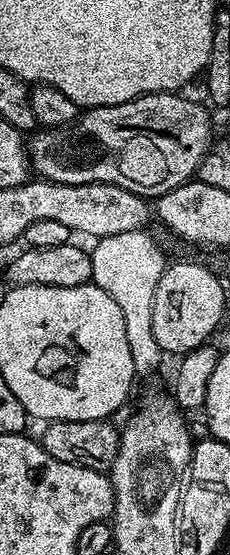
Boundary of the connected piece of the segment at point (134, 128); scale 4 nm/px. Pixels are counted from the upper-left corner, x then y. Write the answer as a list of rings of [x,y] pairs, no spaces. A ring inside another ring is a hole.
[[[179,92],[142,94],[126,103],[110,107],[84,109],[71,125],[63,129],[45,129],[33,132],[27,138],[30,169],[37,178],[58,183],[110,183],[145,199],[155,199],[166,191],[174,191],[182,183],[193,180],[203,159],[210,152],[212,121],[196,101],[180,97]]]

